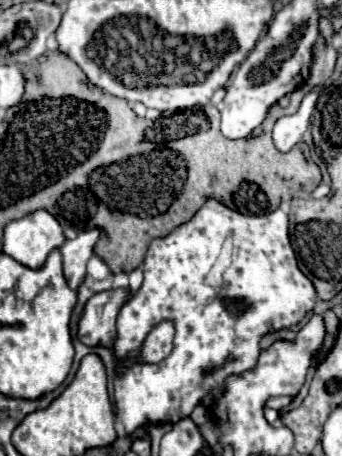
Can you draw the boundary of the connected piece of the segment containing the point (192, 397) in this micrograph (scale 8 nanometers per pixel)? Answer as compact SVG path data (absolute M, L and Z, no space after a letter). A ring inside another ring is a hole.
M208 199L186 225L176 227L170 235L150 243L140 269L144 271L144 283L118 315L114 355L136 357L138 337L144 337L150 327L162 319L174 321L176 337L174 349L164 361L156 365L134 365L126 369L122 377L114 379L115 418L121 419L127 435L152 423L178 423L188 417L212 389L222 389L230 375L252 371L258 363L260 339L266 333L298 325L310 311L314 311L318 297L312 281L298 269L288 235L288 215L282 209L268 215L242 215L216 199ZM230 355L234 361L228 361ZM206 369L216 371L204 375Z

